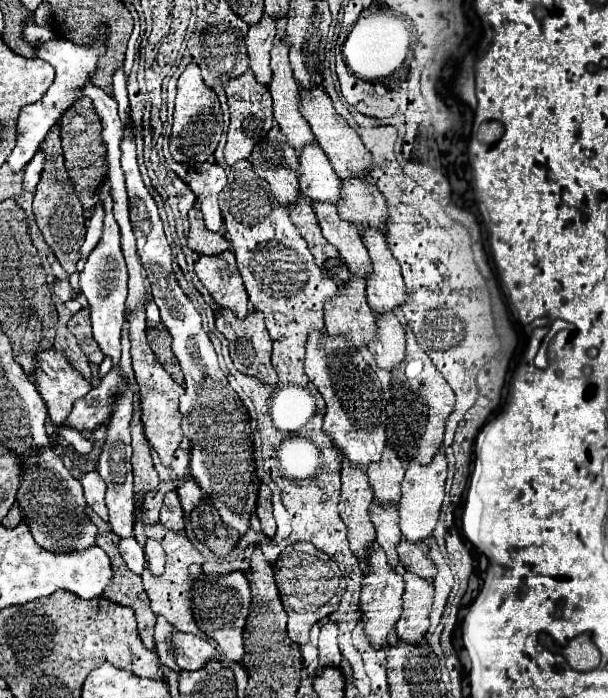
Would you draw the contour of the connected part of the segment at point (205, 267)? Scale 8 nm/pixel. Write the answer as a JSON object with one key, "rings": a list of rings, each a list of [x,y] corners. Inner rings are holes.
{"rings":[[[225,250],[215,258],[199,258],[195,262],[195,274],[217,306],[231,310],[237,318],[249,314],[249,298],[231,250]]]}

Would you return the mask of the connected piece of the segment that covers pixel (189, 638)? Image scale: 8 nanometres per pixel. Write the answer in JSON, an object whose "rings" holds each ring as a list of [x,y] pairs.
{"rings":[[[175,632],[169,638],[169,644],[175,650],[175,662],[183,670],[199,670],[203,662],[217,658],[217,650],[203,638],[195,634]]]}

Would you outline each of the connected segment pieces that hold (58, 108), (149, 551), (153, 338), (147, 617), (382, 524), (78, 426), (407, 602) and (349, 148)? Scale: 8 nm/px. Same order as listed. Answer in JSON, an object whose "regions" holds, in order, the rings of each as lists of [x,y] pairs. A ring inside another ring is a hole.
{"regions":[[[[95,30],[93,42],[89,46],[77,46],[77,44],[61,40],[61,38],[53,38],[53,40],[41,42],[35,48],[37,58],[43,58],[45,62],[49,62],[55,68],[55,80],[49,86],[47,94],[39,102],[35,102],[33,106],[25,106],[19,114],[19,120],[17,120],[17,146],[15,146],[15,150],[11,152],[11,156],[7,160],[11,172],[19,172],[29,164],[29,160],[39,150],[39,144],[45,138],[45,134],[53,128],[53,124],[57,124],[61,120],[63,112],[71,106],[71,102],[75,102],[75,98],[81,96],[81,88],[83,88],[85,82],[91,80],[89,74],[95,70],[97,58],[103,54],[103,50],[105,50],[105,30]]],[[[147,540],[147,544],[145,544],[145,560],[147,560],[147,568],[151,570],[153,576],[163,574],[165,552],[163,552],[163,548],[161,548],[161,544],[157,540]]],[[[157,324],[157,326],[147,326],[147,340],[149,340],[149,346],[153,348],[157,360],[163,364],[163,368],[173,376],[173,380],[177,384],[183,386],[183,374],[179,370],[179,362],[175,362],[175,354],[171,354],[171,340],[169,340],[169,334],[167,330],[163,330],[163,324]]],[[[85,506],[85,514],[87,514],[87,518],[97,526],[97,538],[95,538],[95,544],[97,546],[101,546],[103,550],[105,550],[105,554],[111,558],[111,564],[113,564],[113,580],[111,580],[111,584],[103,590],[103,596],[105,598],[109,598],[109,600],[113,600],[113,602],[117,602],[117,604],[123,604],[123,606],[131,606],[133,610],[135,610],[135,618],[137,618],[137,628],[139,628],[139,634],[141,634],[141,640],[143,640],[143,644],[149,648],[149,650],[153,650],[155,648],[155,644],[153,644],[153,628],[155,628],[155,614],[153,614],[153,610],[149,608],[149,598],[147,598],[147,594],[145,594],[145,590],[143,590],[143,584],[141,584],[141,576],[139,574],[135,574],[135,572],[131,572],[129,568],[127,568],[127,564],[123,562],[123,558],[121,558],[121,554],[119,554],[119,550],[117,550],[117,544],[119,544],[119,540],[121,538],[117,538],[115,534],[113,534],[113,538],[107,538],[107,534],[109,532],[113,532],[111,530],[111,524],[109,522],[103,522],[89,506]]],[[[379,500],[371,502],[371,522],[375,524],[379,546],[387,554],[387,562],[395,568],[399,564],[397,558],[397,544],[401,540],[401,530],[397,526],[397,506],[395,504],[379,504]]],[[[127,328],[123,330],[121,336],[121,346],[123,346],[123,354],[121,354],[121,366],[113,368],[97,388],[93,388],[89,394],[85,394],[83,398],[79,398],[73,404],[71,414],[67,416],[67,420],[63,422],[63,426],[73,428],[77,432],[85,432],[85,430],[95,430],[97,426],[105,424],[111,416],[111,398],[115,398],[115,390],[119,388],[121,382],[125,382],[127,378],[133,378],[133,368],[131,368],[131,356],[129,356],[129,334]]],[[[405,572],[403,612],[395,626],[399,638],[419,642],[429,628],[429,612],[433,604],[433,584],[413,572]]],[[[311,86],[309,90],[299,92],[299,104],[301,104],[301,112],[303,118],[309,122],[315,140],[319,142],[319,146],[325,150],[333,170],[337,172],[339,178],[369,178],[369,164],[371,164],[371,156],[367,154],[367,148],[363,146],[359,134],[355,134],[355,130],[347,124],[347,120],[343,116],[339,116],[333,108],[331,98],[319,88],[319,86]]]]}

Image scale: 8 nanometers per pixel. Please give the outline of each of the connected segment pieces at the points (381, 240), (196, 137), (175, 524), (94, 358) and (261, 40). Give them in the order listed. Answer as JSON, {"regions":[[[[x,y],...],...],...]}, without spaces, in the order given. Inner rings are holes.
{"regions":[[[[375,228],[361,230],[363,244],[369,252],[373,270],[367,276],[367,300],[375,314],[391,312],[395,306],[405,304],[405,284],[401,268],[391,254],[385,234]]],[[[189,64],[177,84],[173,132],[169,138],[169,142],[171,142],[169,150],[171,150],[173,160],[179,164],[187,164],[187,166],[197,164],[197,162],[207,162],[219,144],[221,130],[223,130],[223,114],[219,108],[217,94],[205,86],[199,66]]],[[[169,492],[163,500],[163,508],[161,508],[161,524],[171,530],[171,532],[181,532],[185,530],[185,516],[183,510],[179,506],[179,496],[177,492]]],[[[89,308],[79,310],[77,314],[71,316],[71,320],[67,322],[67,328],[71,330],[71,334],[75,334],[81,350],[85,352],[87,360],[93,364],[101,364],[103,362],[103,352],[99,350],[97,342],[93,340],[93,332],[91,332],[91,320],[89,320]]],[[[263,14],[263,18],[249,26],[249,32],[245,36],[249,66],[255,72],[257,82],[269,84],[271,82],[271,68],[269,68],[269,50],[275,36],[275,18],[269,14]]]]}

